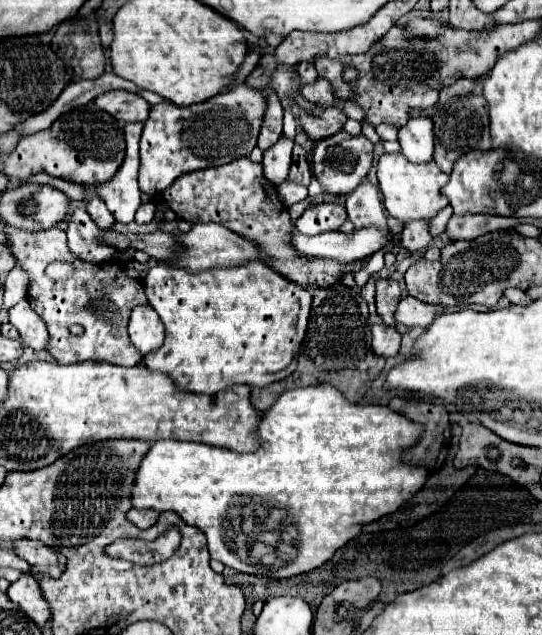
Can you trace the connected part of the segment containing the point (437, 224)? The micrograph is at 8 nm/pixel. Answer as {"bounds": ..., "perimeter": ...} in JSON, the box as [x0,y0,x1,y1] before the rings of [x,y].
{"bounds":[428,206,454,238],"perimeter":[[[446,206],[446,208],[440,210],[434,218],[428,220],[428,230],[430,230],[430,234],[432,234],[434,238],[440,236],[440,234],[446,230],[446,224],[448,224],[448,220],[450,220],[452,214],[454,214],[454,212],[452,212],[452,206]]]}

